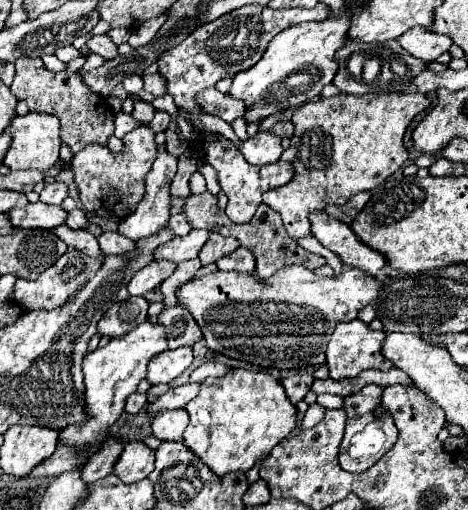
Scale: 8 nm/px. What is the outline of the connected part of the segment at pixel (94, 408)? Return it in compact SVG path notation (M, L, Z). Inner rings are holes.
M148 318L142 324L138 324L138 328L132 328L130 332L126 332L126 336L112 338L106 346L90 352L82 364L84 382L86 382L86 412L90 414L90 420L80 426L64 428L60 432L60 442L70 444L70 446L86 446L86 444L94 444L106 438L108 428L124 412L126 398L134 394L140 380L146 378L148 362L160 352L164 352L166 348L168 348L166 330L156 320Z

